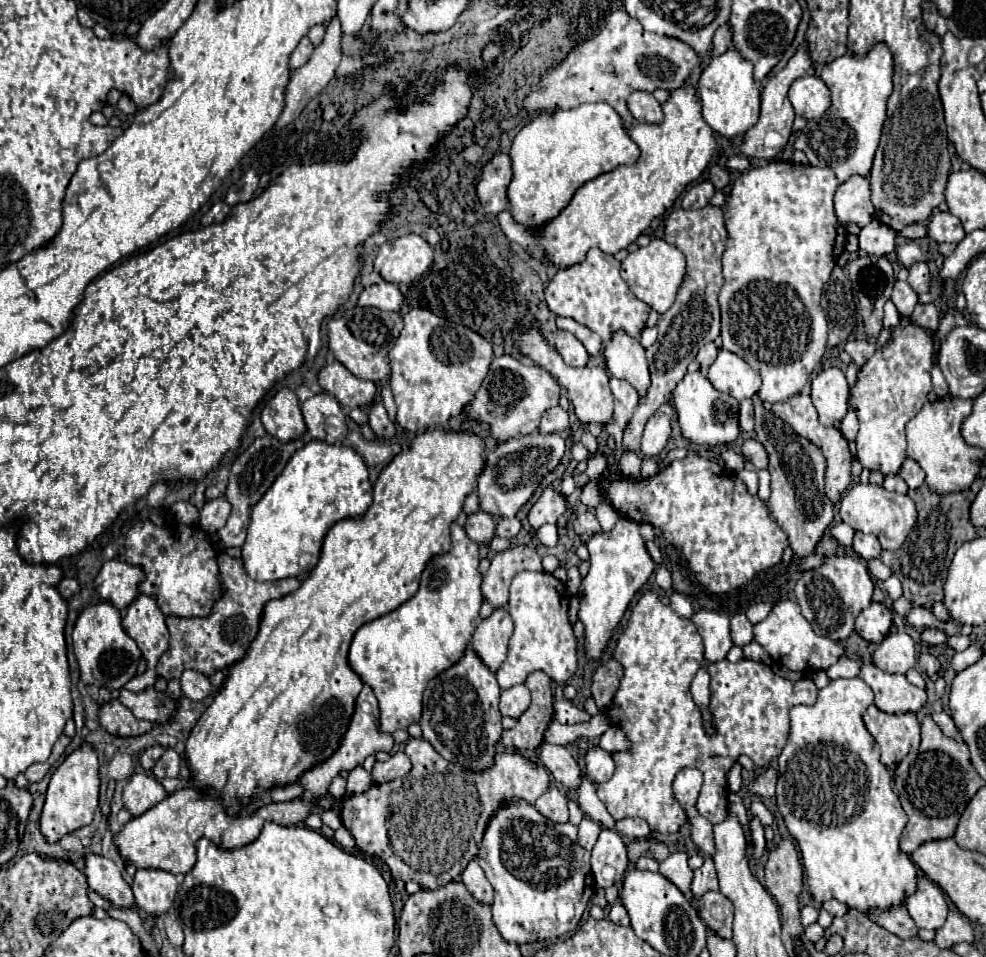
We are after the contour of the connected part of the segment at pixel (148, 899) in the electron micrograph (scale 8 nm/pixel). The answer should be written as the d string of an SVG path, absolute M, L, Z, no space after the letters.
M137 868L131 888L135 894L135 904L141 910L161 916L171 908L179 884L171 872L159 868Z

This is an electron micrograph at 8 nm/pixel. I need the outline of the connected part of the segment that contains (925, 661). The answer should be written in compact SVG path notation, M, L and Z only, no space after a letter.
M921 654L917 664L919 664L919 670L921 670L923 674L927 674L927 676L933 676L933 674L941 668L939 660L937 660L933 654Z

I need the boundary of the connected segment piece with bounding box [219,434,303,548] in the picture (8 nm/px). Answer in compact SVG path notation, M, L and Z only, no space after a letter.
M263 436L257 438L231 466L231 474L229 474L229 484L227 484L227 492L225 498L231 504L231 514L227 518L227 524L219 530L219 540L231 548L231 546L243 546L245 536L247 536L247 526L249 526L249 512L253 510L253 504L257 504L257 500L261 500L261 496L271 488L273 480L283 472L287 460L291 458L291 454L303 446L303 440L293 440L287 444L281 444L277 438L273 436Z

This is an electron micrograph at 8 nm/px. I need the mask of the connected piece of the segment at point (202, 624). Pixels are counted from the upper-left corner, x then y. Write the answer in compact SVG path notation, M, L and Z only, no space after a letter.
M221 552L217 560L219 560L221 594L213 602L209 616L203 616L203 618L169 616L167 618L167 628L171 632L171 646L157 662L157 674L163 676L165 680L179 678L183 674L183 670L187 670L187 668L197 670L205 676L211 676L215 670L223 670L225 666L239 662L257 636L263 606L269 600L281 598L301 586L299 578L285 578L285 580L275 580L275 582L255 582L247 576L243 560L231 558L225 552Z

